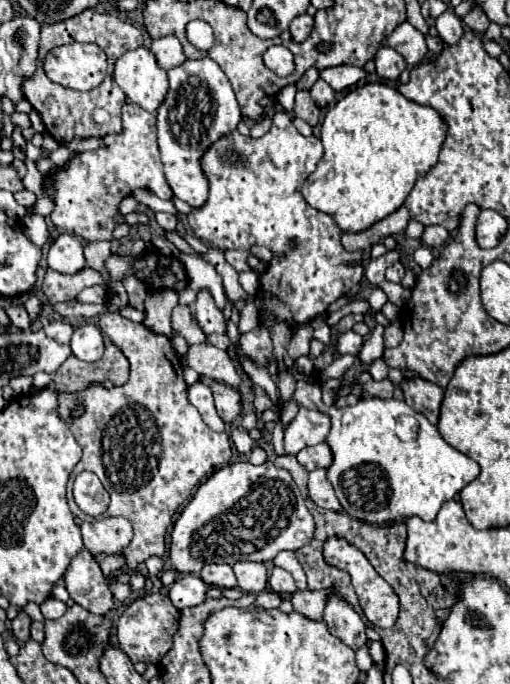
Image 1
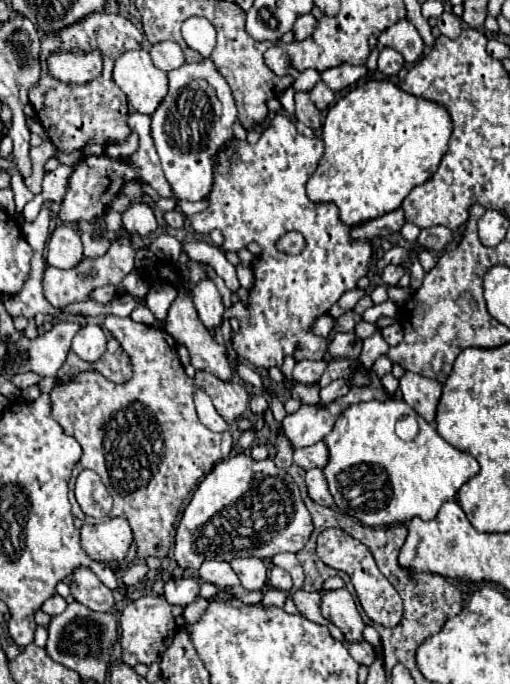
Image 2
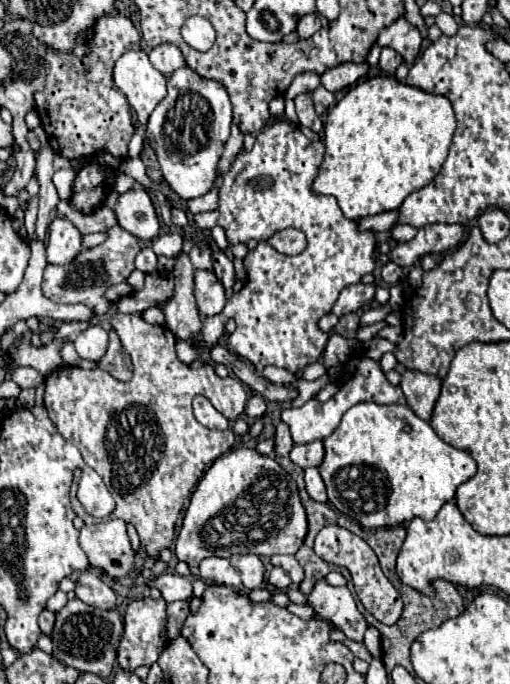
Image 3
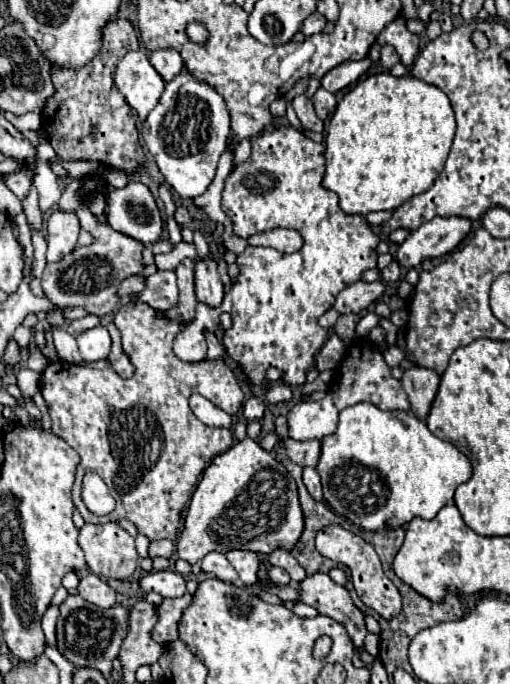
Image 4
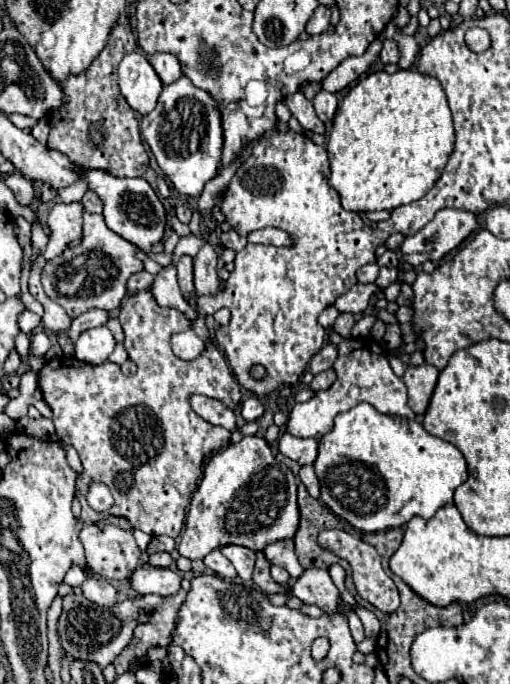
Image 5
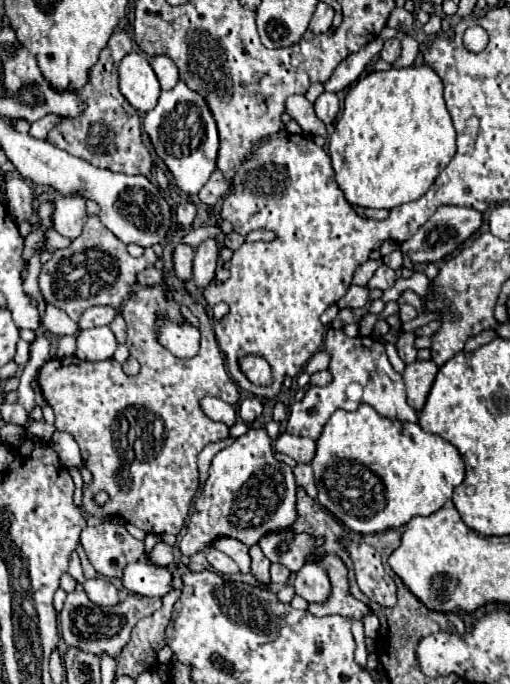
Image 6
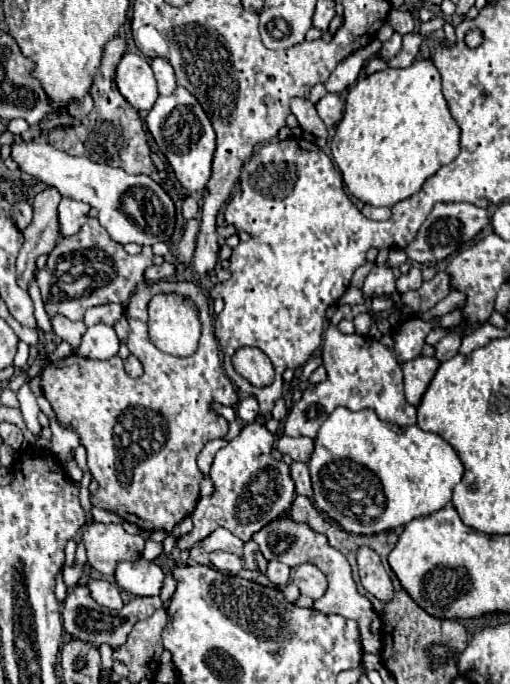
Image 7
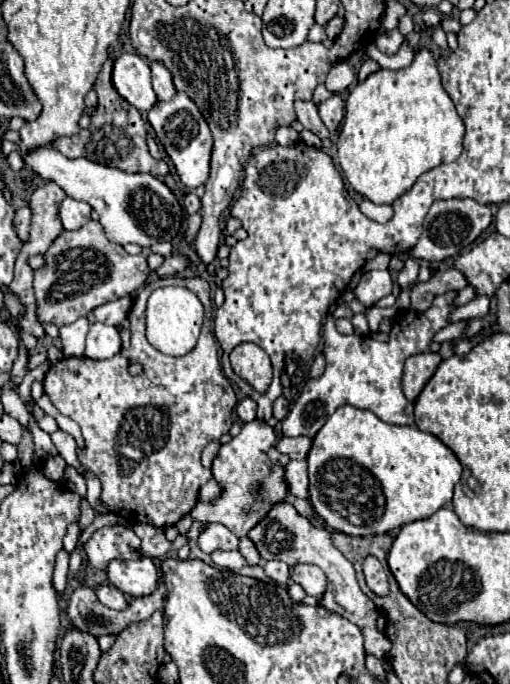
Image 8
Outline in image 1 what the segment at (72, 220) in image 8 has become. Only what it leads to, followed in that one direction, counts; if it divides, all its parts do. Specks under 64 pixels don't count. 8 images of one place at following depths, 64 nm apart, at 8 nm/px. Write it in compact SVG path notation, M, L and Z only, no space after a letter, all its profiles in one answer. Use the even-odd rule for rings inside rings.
M68 232L60 234L48 250L48 266L64 274L74 274L82 270L86 266L86 258L82 254L82 240Z

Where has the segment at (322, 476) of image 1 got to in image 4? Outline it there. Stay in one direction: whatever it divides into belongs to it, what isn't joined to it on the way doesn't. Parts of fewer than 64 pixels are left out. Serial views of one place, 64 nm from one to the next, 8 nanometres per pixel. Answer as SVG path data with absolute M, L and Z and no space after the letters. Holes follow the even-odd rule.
M306 466L304 472L302 472L302 480L304 480L310 496L312 496L314 500L322 500L322 486L320 486L320 476L318 476L316 468Z

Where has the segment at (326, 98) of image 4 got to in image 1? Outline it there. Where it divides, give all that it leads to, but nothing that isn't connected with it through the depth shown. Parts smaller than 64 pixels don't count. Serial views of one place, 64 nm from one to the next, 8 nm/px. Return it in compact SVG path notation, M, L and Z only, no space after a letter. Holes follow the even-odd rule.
M322 78L312 86L310 96L312 96L312 100L316 102L318 108L328 108L334 102L334 90Z

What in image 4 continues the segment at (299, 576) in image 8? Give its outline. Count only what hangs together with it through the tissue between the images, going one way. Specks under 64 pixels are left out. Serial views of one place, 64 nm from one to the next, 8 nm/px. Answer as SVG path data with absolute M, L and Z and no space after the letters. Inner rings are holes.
M316 572L312 576L306 576L298 584L298 598L300 602L314 606L320 614L340 622L348 630L356 648L364 644L364 638L368 634L364 626L364 614L352 604L348 590L334 584L328 574Z

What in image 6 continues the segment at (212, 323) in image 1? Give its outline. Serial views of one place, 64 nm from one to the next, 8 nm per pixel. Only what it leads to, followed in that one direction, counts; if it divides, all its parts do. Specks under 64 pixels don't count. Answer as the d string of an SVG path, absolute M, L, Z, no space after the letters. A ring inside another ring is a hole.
M214 238L204 240L196 252L194 252L194 280L200 288L206 288L214 280L214 270L216 270L216 258L218 258L218 246Z

